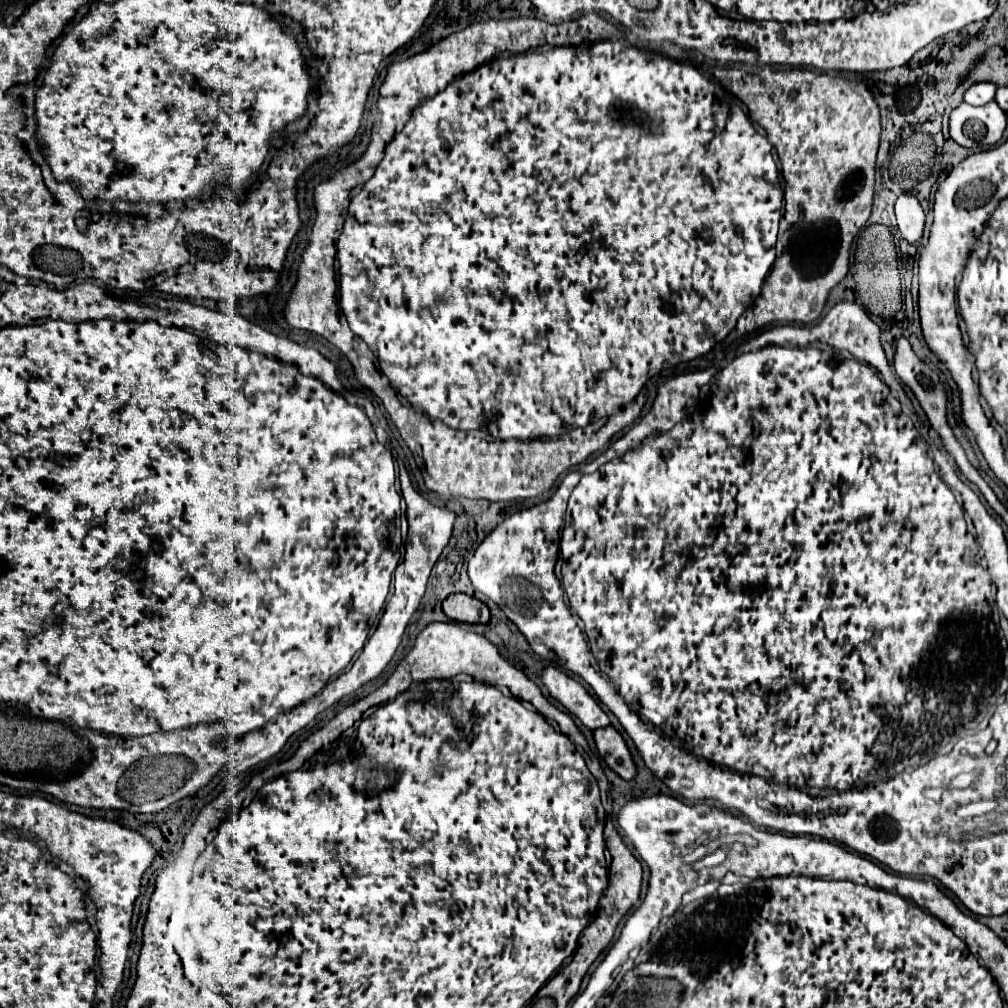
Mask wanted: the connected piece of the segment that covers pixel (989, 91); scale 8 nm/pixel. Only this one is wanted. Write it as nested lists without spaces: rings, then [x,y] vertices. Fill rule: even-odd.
[[[975,83],[965,91],[965,103],[969,105],[985,105],[995,99],[997,87],[993,83]]]

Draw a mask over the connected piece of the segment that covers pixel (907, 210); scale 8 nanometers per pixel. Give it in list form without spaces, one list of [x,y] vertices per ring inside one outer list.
[[[901,195],[895,203],[895,215],[901,237],[907,243],[917,245],[923,237],[923,227],[925,227],[925,211],[919,205],[919,201],[911,195]]]

